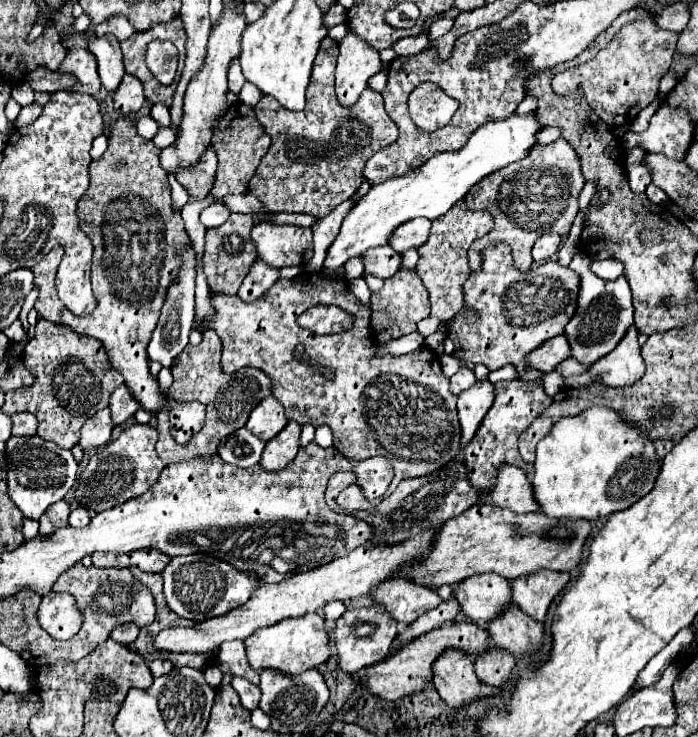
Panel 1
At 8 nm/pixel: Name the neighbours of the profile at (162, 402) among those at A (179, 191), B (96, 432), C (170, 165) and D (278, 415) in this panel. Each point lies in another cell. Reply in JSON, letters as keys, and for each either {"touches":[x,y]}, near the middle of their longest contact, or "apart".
{"A":{"touches":[170,193]},"B":"apart","C":{"touches":[159,163]},"D":"apart"}

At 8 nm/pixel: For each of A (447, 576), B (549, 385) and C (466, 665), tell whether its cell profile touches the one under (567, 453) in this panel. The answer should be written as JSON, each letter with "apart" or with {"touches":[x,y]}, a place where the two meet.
{"A":{"touches":[562,517]},"B":"apart","C":"apart"}

